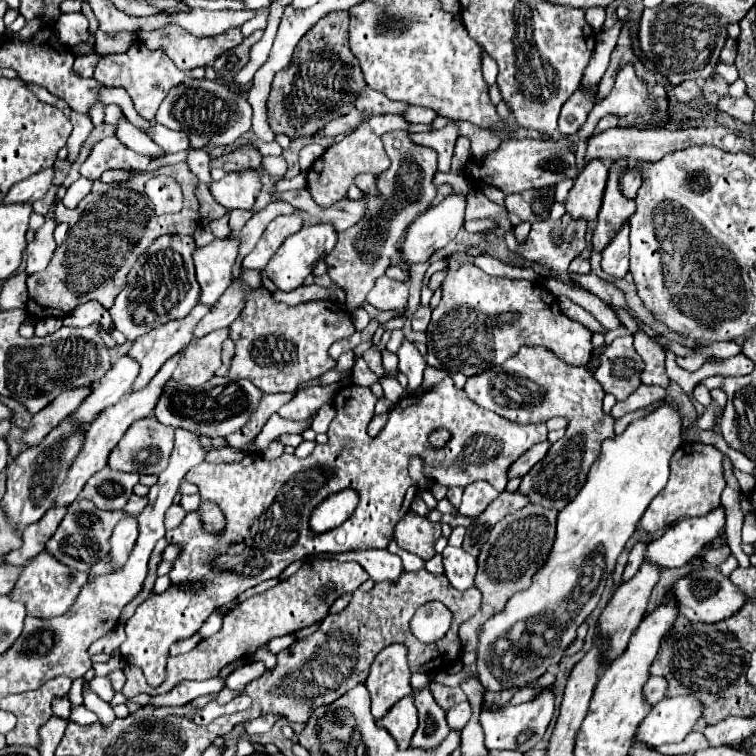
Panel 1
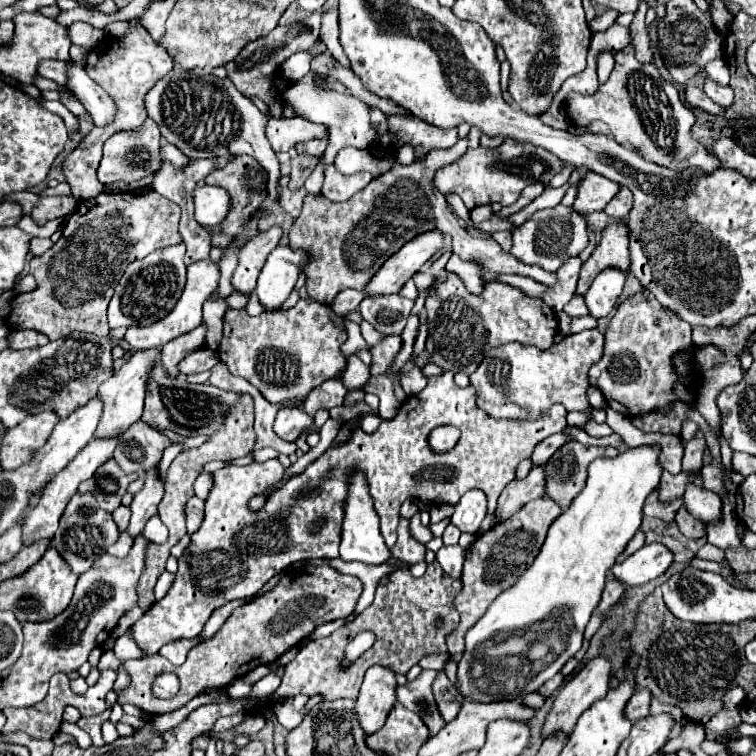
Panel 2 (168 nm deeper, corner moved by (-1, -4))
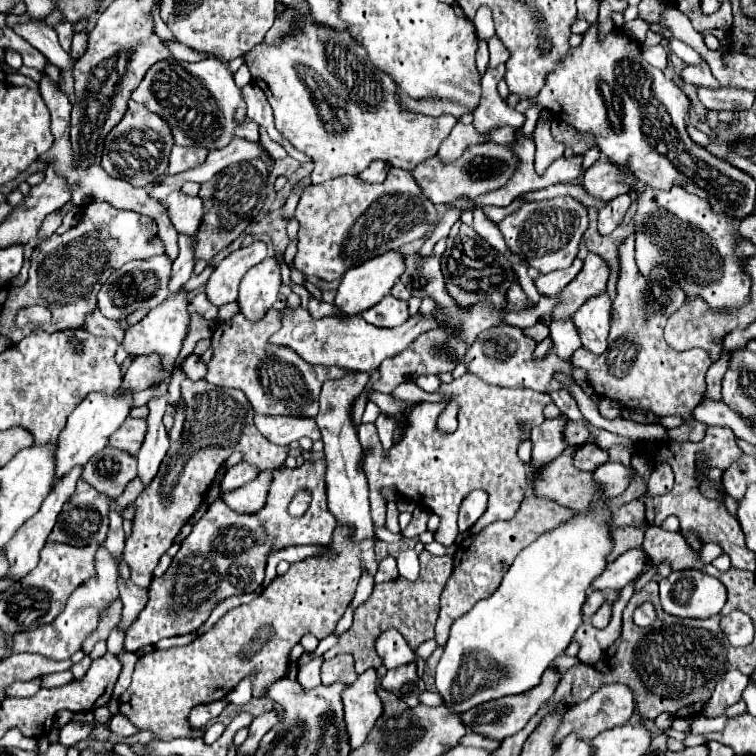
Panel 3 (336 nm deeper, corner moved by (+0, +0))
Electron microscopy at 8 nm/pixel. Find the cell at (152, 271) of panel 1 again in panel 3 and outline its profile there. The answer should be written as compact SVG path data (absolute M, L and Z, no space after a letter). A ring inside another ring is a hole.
M163 253L149 259L129 261L117 273L109 277L109 281L99 291L99 311L107 319L125 319L129 313L137 309L153 309L169 297L169 281L171 281L173 261Z

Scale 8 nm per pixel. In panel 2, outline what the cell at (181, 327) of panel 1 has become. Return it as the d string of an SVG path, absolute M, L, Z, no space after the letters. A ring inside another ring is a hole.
M146 349L146 351L138 351L134 353L128 361L124 361L124 365L120 367L120 371L116 371L108 381L104 381L98 389L100 401L102 401L102 417L98 423L98 429L94 431L96 439L108 439L108 437L118 437L122 435L134 421L138 421L142 417L142 409L144 409L144 395L146 395L146 379L148 379L148 371L152 369L152 365L160 359L160 351L158 349Z

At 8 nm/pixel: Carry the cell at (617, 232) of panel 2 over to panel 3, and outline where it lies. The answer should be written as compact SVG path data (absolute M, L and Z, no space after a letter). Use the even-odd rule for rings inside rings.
M589 253L583 261L581 273L561 291L561 303L553 311L553 319L567 319L571 317L589 297L605 291L609 279L609 265L597 255Z

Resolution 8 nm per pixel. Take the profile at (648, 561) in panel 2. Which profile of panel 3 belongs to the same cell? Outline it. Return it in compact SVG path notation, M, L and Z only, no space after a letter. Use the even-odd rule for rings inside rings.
M635 547L627 553L623 553L621 557L617 557L613 563L609 563L605 573L601 573L601 577L597 577L597 581L593 581L593 589L621 591L625 585L629 585L631 581L635 581L641 575L641 571L647 563L649 563L649 555L645 553L645 549Z

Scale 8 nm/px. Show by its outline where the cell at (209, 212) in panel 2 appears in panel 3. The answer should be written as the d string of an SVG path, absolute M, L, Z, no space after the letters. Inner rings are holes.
M173 191L165 205L169 209L169 217L179 233L197 233L203 221L203 201L199 195L191 197L183 191Z

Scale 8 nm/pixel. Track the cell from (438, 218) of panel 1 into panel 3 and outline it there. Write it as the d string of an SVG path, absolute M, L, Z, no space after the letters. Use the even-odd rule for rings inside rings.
M389 251L381 257L375 257L373 261L365 261L365 265L357 265L357 269L349 269L349 273L345 273L339 289L337 289L337 297L335 297L335 305L345 313L345 315L357 315L369 307L373 307L375 303L379 303L395 285L395 281L401 277L401 273L405 271L405 255L399 251Z

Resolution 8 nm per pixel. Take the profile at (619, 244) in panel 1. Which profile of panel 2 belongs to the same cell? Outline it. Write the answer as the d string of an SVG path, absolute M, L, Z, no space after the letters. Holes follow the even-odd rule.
M618 269L602 271L594 279L588 293L584 295L588 315L594 319L606 317L614 309L620 293L622 293L622 287L624 287L624 271L618 271Z

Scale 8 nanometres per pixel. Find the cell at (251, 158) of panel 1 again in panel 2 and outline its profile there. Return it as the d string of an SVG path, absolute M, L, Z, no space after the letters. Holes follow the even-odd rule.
M232 159L226 167L212 171L206 179L206 185L218 185L222 189L226 189L230 193L230 213L224 217L224 221L220 223L220 231L212 233L212 247L220 247L226 249L242 231L242 227L252 219L252 215L262 207L266 195L268 195L268 175L256 175L256 167L254 163L242 163L242 159Z

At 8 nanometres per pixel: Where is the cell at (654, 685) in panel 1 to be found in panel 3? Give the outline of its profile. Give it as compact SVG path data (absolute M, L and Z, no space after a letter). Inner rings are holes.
M603 685L601 689L597 689L589 699L573 705L573 709L569 709L569 713L565 715L565 721L561 723L561 729L557 731L557 739L561 741L561 737L569 735L571 731L575 731L581 739L593 739L597 737L601 731L625 725L631 715L635 713L635 699L633 699L633 691L627 685Z

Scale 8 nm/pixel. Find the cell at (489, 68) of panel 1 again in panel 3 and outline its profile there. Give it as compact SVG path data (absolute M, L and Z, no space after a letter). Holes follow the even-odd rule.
M487 6L480 7L473 19L477 36L488 42L495 35L492 12Z

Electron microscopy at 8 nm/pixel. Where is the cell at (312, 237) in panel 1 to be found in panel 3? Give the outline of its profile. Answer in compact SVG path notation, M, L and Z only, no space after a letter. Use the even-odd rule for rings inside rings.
M267 257L257 263L241 281L239 309L251 321L261 319L277 301L281 287L281 259Z

